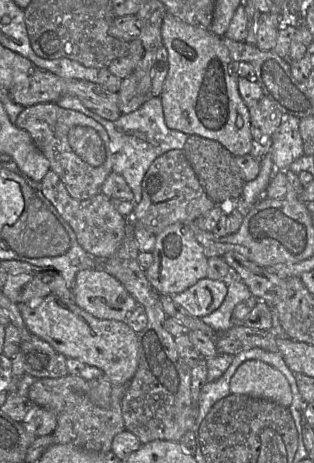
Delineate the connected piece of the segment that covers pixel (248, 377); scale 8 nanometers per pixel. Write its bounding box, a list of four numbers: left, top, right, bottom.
[230,360,293,408]

